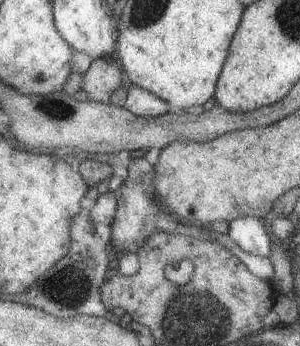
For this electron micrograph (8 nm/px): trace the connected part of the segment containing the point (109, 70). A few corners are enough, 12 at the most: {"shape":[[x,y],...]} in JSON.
{"shape":[[92,59],[82,74],[91,101],[107,103],[121,86],[119,64]]}

